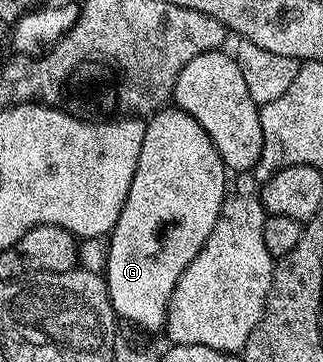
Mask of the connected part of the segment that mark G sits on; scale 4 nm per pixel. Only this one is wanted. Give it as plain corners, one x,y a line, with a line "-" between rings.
166,106
148,117
127,202
123,202
123,210
107,237
109,253
103,275
113,311
124,323
126,320
134,324
129,326
145,332
160,333
164,329
175,282
183,270
187,270
195,254
199,254
211,230
215,230
221,204
227,199
225,176
227,169
219,150
215,150
207,130
203,130
191,114
176,106

